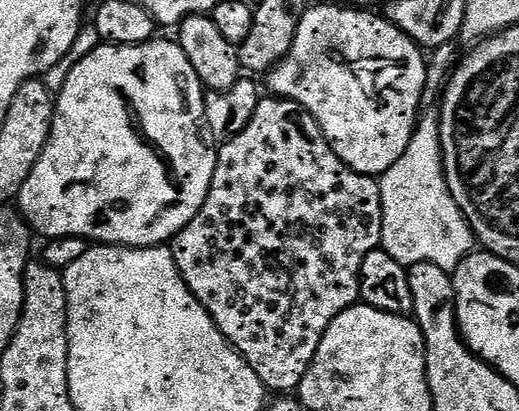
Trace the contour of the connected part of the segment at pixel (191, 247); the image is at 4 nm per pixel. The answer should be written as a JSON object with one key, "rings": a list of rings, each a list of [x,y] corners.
{"rings":[[[264,95],[260,99],[257,110],[253,110],[253,118],[249,118],[249,126],[241,130],[231,140],[222,141],[218,145],[213,170],[213,182],[201,210],[175,235],[170,241],[169,247],[173,258],[177,262],[177,270],[181,278],[189,286],[189,290],[205,306],[205,310],[213,318],[217,330],[232,344],[237,351],[249,362],[253,374],[261,378],[263,387],[271,394],[291,394],[298,389],[300,382],[305,378],[313,358],[317,354],[317,346],[321,346],[321,338],[325,330],[346,308],[351,308],[360,299],[359,275],[361,274],[361,262],[370,252],[376,251],[383,242],[383,207],[381,206],[381,194],[379,193],[379,180],[374,176],[366,176],[360,172],[354,172],[331,149],[331,143],[325,138],[321,126],[297,102],[284,100],[281,96]]]}

